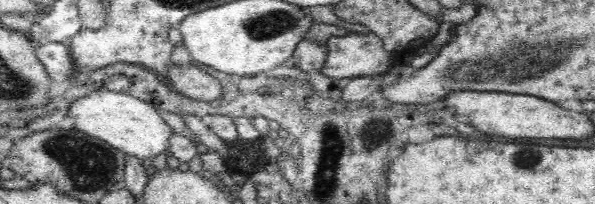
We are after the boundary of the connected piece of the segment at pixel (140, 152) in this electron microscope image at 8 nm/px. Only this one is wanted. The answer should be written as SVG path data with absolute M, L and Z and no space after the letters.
M98 91L87 94L72 103L68 115L75 118L74 127L79 131L103 140L125 155L133 156L145 164L162 153L167 154L171 136L175 134L159 109L127 93Z

